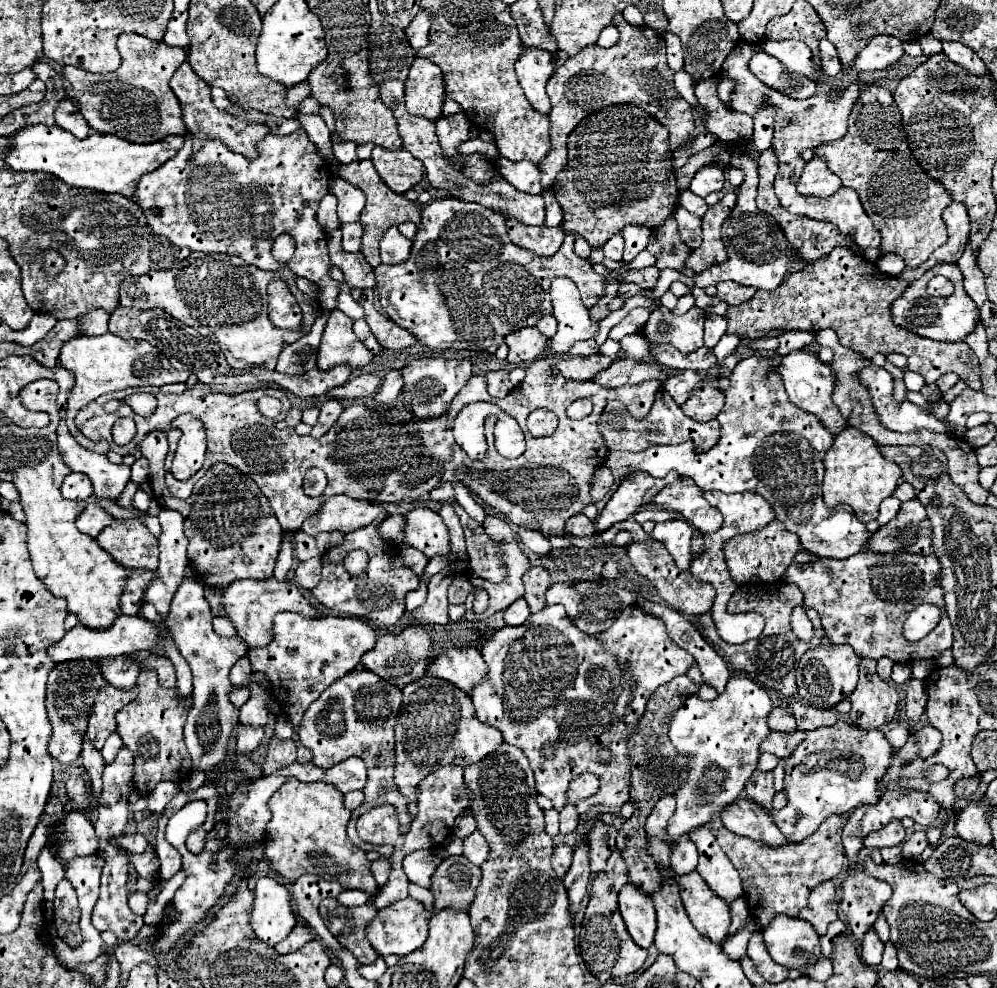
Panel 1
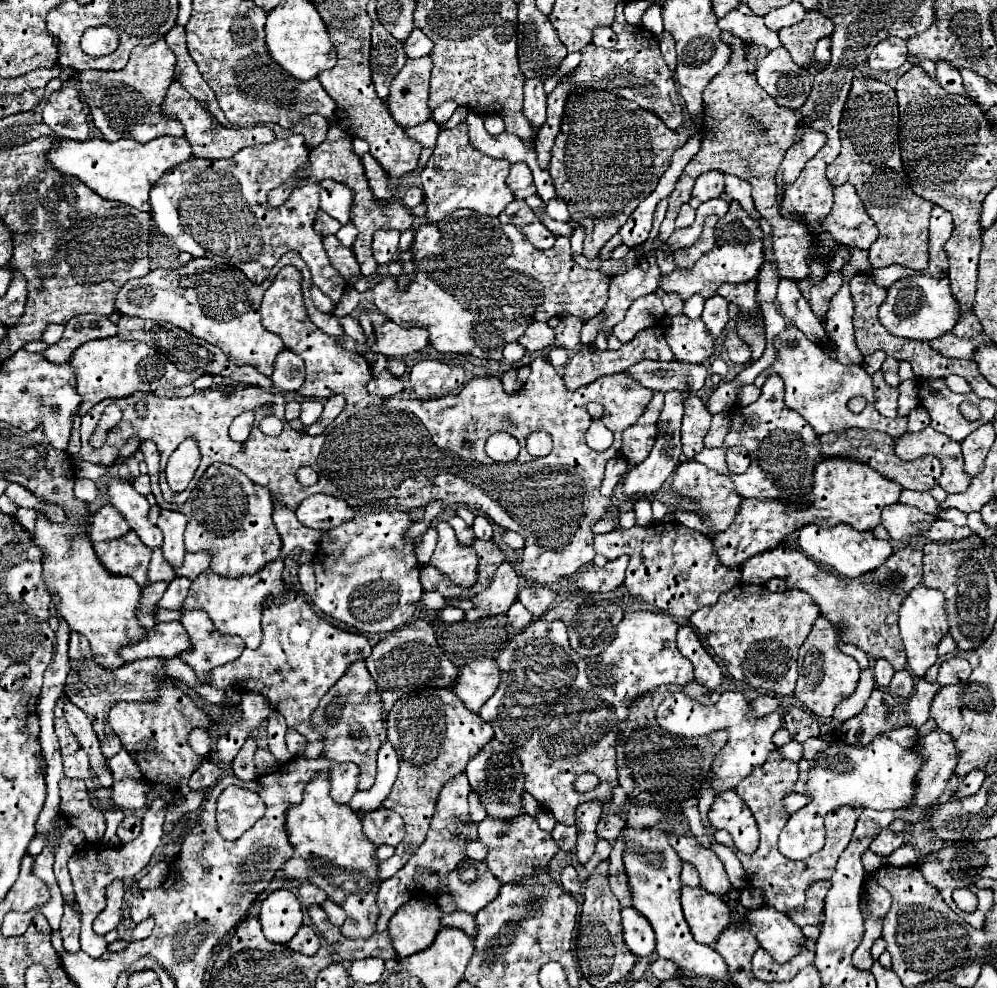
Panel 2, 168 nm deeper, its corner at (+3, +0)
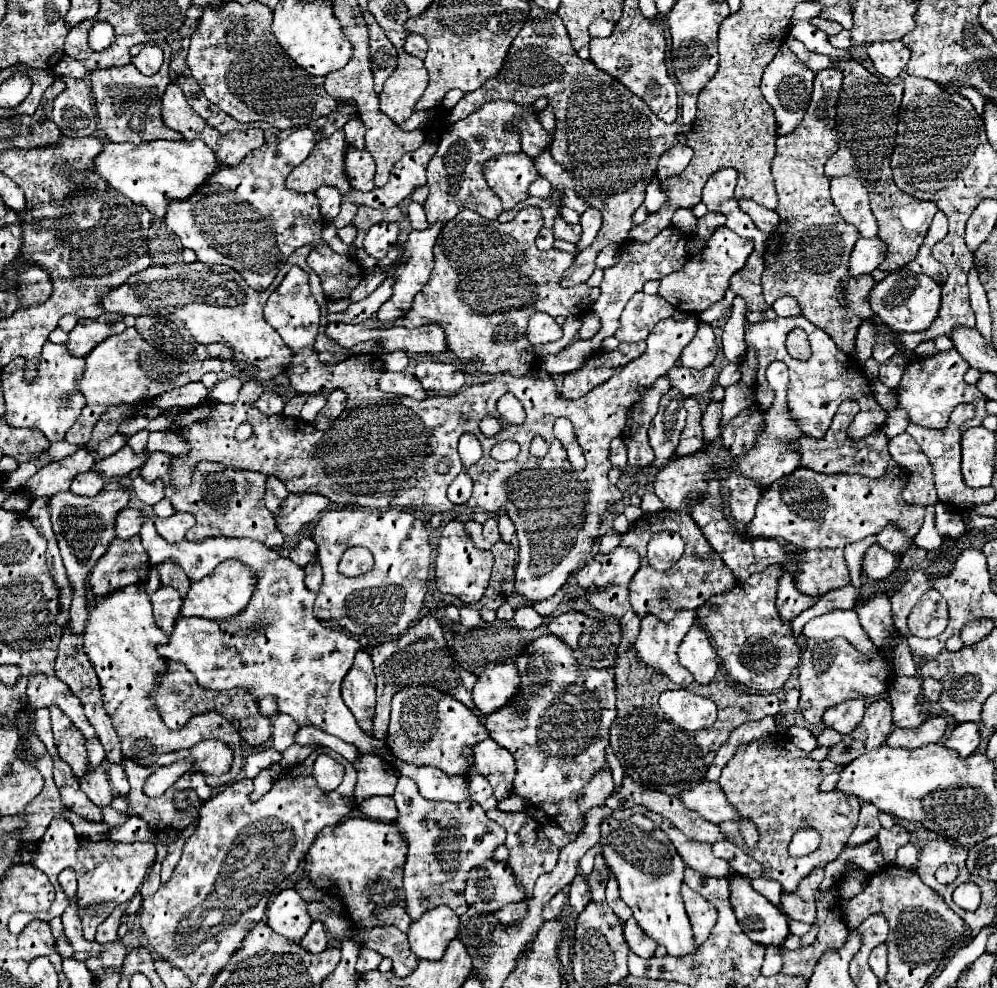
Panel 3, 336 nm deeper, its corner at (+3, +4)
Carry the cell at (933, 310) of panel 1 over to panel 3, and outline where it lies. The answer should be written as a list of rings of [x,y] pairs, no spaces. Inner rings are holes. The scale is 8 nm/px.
[[[899,270],[891,272],[885,280],[877,282],[877,286],[869,294],[869,304],[873,314],[879,316],[879,320],[893,332],[923,332],[935,322],[939,314],[941,286],[929,276]]]

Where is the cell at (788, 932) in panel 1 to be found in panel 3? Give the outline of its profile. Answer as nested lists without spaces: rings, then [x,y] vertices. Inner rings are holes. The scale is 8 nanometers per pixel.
[[[731,876],[731,906],[737,914],[737,920],[743,932],[759,944],[765,946],[783,946],[789,924],[787,916],[759,892],[755,892],[745,876]]]

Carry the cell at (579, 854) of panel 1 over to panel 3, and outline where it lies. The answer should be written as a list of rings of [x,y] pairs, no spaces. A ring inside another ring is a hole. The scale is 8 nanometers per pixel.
[[[599,772],[595,778],[591,778],[591,782],[579,794],[579,812],[581,812],[581,816],[585,816],[589,808],[603,806],[607,796],[611,796],[611,792],[613,792],[611,772]]]

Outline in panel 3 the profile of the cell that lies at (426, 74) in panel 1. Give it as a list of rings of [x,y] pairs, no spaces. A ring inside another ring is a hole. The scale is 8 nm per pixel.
[[[401,50],[399,64],[379,94],[381,112],[401,126],[415,112],[415,104],[423,96],[427,84],[429,76],[423,60]]]

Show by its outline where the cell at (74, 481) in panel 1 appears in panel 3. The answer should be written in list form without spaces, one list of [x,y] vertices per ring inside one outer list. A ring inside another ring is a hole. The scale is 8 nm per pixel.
[[[89,470],[89,472],[83,472],[83,474],[75,476],[71,492],[79,494],[79,496],[95,496],[101,488],[103,488],[101,474],[95,472],[95,470]]]

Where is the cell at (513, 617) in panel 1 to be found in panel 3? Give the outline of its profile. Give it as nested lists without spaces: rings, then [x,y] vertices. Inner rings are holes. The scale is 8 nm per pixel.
[[[519,606],[515,610],[515,624],[519,628],[525,628],[525,630],[535,630],[537,626],[543,624],[543,616],[539,616],[531,606]]]

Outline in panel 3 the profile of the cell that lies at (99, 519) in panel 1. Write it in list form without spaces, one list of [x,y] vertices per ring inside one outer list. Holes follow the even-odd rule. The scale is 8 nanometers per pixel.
[[[123,508],[119,516],[115,518],[115,536],[129,540],[137,536],[141,530],[141,512],[135,508]]]

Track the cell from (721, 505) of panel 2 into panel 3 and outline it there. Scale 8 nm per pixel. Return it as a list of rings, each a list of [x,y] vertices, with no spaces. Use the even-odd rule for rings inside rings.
[[[731,472],[725,480],[729,488],[729,510],[731,510],[731,520],[735,524],[747,524],[753,514],[755,514],[755,504],[763,492],[763,488],[749,480],[739,476],[737,472]]]

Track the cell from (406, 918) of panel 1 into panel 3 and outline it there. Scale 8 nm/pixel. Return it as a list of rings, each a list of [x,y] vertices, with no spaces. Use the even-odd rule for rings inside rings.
[[[431,908],[423,912],[419,920],[413,920],[407,928],[407,940],[411,952],[425,960],[439,960],[449,944],[449,940],[459,934],[459,916],[447,908]]]

